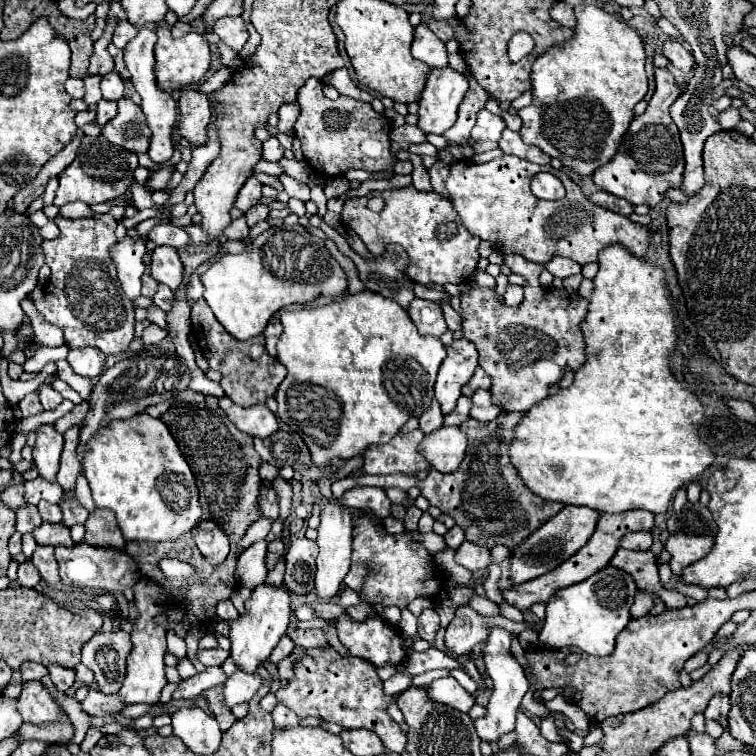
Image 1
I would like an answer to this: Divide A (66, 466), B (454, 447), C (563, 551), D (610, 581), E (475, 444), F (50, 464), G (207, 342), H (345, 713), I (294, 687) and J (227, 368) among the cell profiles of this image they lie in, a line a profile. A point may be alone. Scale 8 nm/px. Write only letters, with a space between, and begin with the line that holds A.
A
B
C
D
E
F
G J
H I

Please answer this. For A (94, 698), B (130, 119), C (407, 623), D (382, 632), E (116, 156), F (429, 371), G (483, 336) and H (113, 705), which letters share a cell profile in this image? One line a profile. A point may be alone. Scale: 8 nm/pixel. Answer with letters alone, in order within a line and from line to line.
A H
B
C
D
E
F
G

